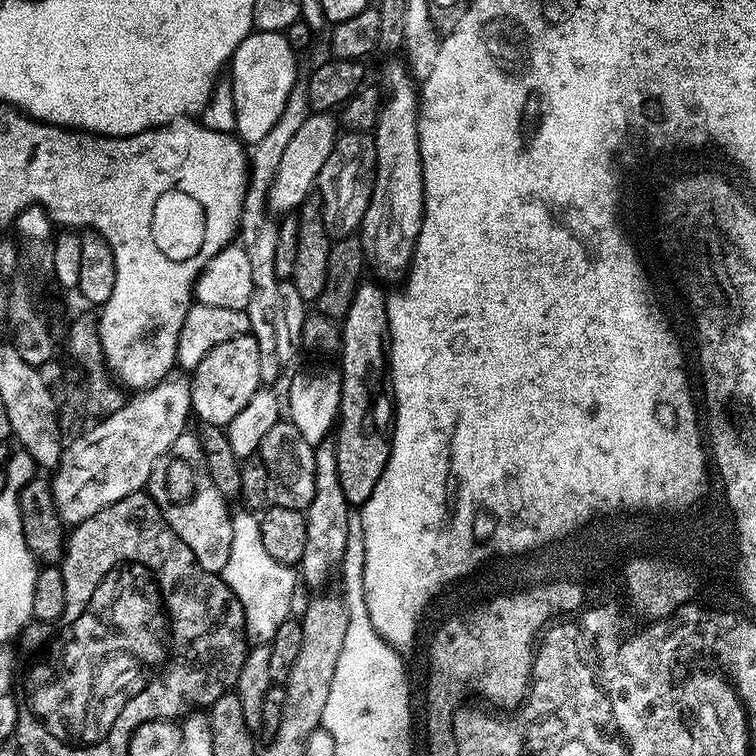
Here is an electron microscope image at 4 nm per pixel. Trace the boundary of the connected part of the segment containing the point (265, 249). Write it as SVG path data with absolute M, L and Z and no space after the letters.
M304 86L293 88L278 122L274 122L274 126L266 133L266 138L262 138L262 142L251 145L248 192L244 195L244 209L238 225L238 240L244 245L246 255L250 258L250 271L254 273L254 290L250 294L246 311L252 323L251 335L255 336L258 342L262 358L260 378L268 386L275 385L274 382L282 371L282 365L276 359L274 350L274 306L278 302L278 286L281 283L274 272L274 252L277 249L279 230L277 221L275 219L272 221L273 217L266 211L268 189L272 187L274 176L278 174L278 164L282 162L282 154L290 143L290 138L294 138L294 133L302 126L302 122L306 122L309 114L306 88Z

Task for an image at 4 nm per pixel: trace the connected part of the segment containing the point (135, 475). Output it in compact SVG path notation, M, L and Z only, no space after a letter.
M169 374L160 380L153 386L153 388L145 388L139 394L127 401L127 404L122 406L120 410L116 413L112 413L104 419L97 419L92 425L93 428L88 428L84 433L81 434L77 440L67 441L66 447L60 453L60 464L54 469L54 475L56 477L51 477L50 487L52 490L52 497L56 503L56 511L60 513L60 519L64 521L65 525L75 526L81 524L82 521L90 519L94 514L98 514L98 510L102 510L106 506L110 506L114 502L118 502L122 498L126 498L131 492L141 491L147 485L148 479L151 478L153 472L155 472L157 465L161 463L164 459L163 456L173 451L175 442L179 436L185 434L188 428L188 416L193 415L192 410L192 382L187 375L176 376L177 374Z

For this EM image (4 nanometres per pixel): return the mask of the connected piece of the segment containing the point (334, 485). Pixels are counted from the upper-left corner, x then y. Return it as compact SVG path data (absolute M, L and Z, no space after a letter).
M324 439L315 445L316 477L314 478L314 498L306 509L306 550L298 565L299 575L312 590L320 590L332 576L332 571L341 567L346 550L346 522L350 505L346 494L342 494L342 482L338 482L338 458L336 446L331 439Z

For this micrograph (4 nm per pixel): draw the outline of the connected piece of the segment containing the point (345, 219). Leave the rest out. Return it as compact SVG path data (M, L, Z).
M345 131L337 135L334 150L330 150L330 158L326 158L326 166L316 179L316 188L320 198L320 213L329 236L339 238L353 235L359 229L362 218L366 214L366 206L370 206L370 194L374 190L376 177L376 138L372 132Z

